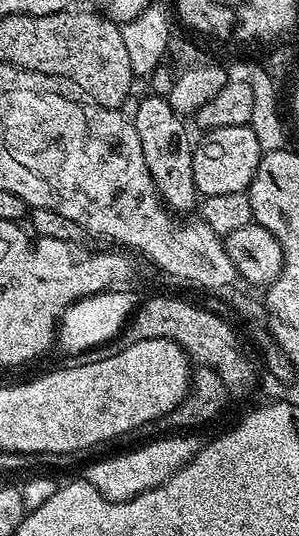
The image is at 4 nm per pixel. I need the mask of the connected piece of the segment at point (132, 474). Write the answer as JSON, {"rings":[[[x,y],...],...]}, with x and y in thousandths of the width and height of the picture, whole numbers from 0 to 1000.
{"rings":[[[659,806],[538,813],[538,819],[512,821],[475,836],[445,836],[435,843],[405,843],[395,851],[365,851],[355,858],[324,858],[314,866],[291,868],[278,892],[294,903],[318,907],[318,914],[331,914],[344,929],[435,933],[441,925],[525,910],[565,896],[666,843],[682,826],[682,815],[659,812]]]}

